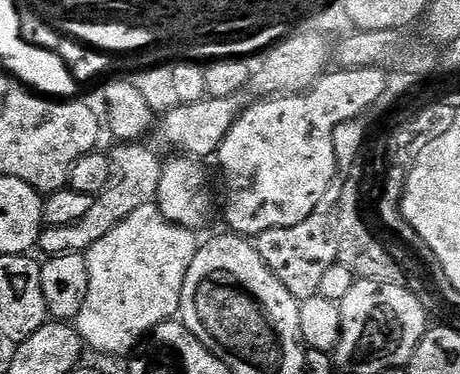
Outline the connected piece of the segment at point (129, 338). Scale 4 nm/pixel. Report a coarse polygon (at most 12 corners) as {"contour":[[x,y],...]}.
{"contour":[[144,201],[87,250],[74,326],[129,354],[179,314],[200,244]]}

